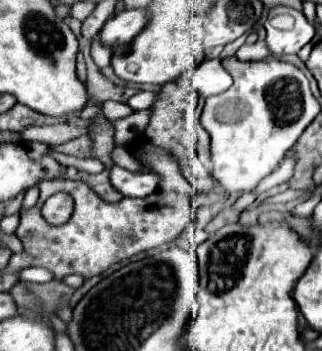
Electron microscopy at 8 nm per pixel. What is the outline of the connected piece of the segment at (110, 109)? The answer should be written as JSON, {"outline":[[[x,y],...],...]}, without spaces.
{"outline":[[[105,102],[103,104],[103,114],[107,120],[115,122],[115,120],[121,120],[121,118],[127,118],[131,116],[135,110],[131,110],[127,104],[119,104],[119,102]]]}

